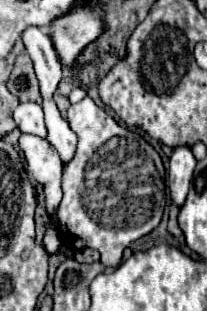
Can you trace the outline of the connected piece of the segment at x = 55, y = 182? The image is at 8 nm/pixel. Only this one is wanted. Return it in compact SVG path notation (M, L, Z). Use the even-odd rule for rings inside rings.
M20 135L20 149L26 155L28 171L32 173L36 183L40 183L44 189L44 207L50 221L54 221L56 209L62 201L60 157L56 155L56 149L46 139L40 139L36 135Z

